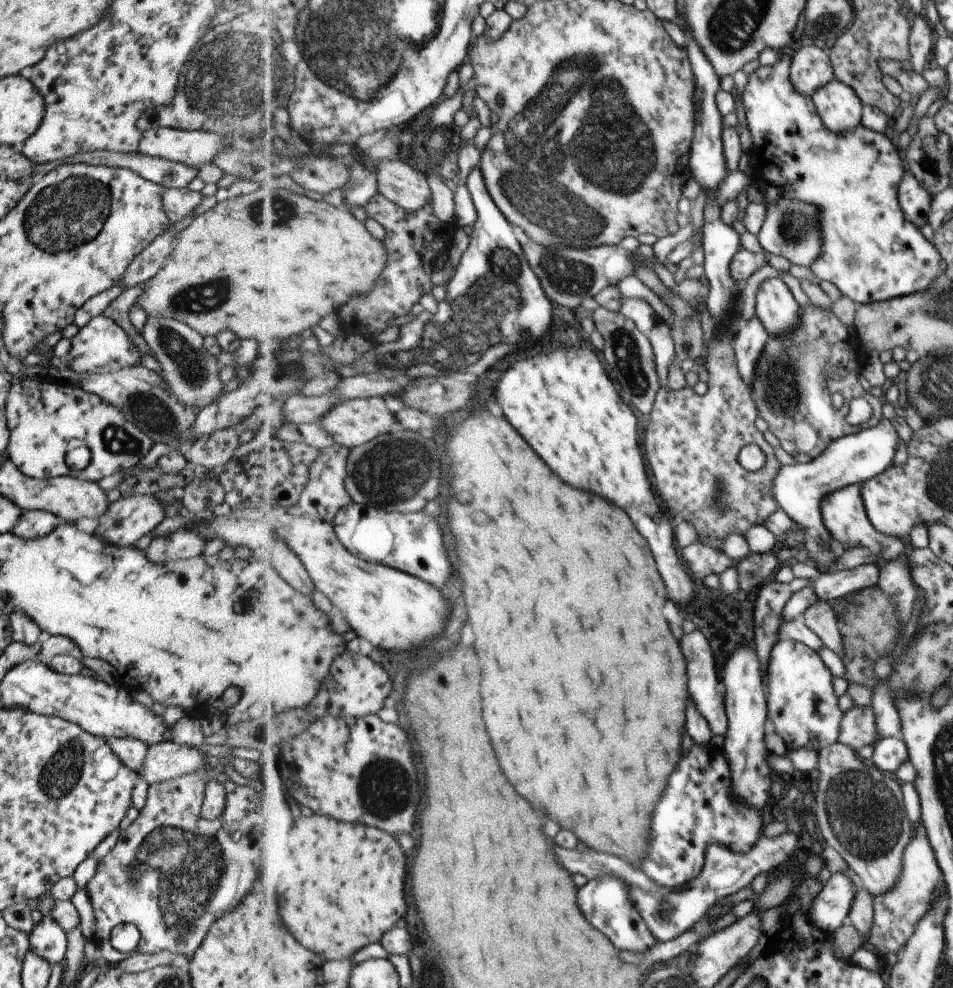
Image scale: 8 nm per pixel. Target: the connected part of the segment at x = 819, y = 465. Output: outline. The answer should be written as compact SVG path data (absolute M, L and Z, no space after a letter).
M883 419L878 425L864 431L850 434L833 441L818 457L808 463L783 465L774 480L774 495L780 508L791 515L793 520L805 527L837 551L844 549L836 545L830 530L825 528L822 517L822 504L830 494L851 485L862 485L886 471L895 460L899 444L899 434L889 420Z

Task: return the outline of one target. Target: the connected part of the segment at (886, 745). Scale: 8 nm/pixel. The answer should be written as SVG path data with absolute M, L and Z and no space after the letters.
M901 736L885 737L873 748L871 762L888 774L896 773L903 764L913 760L909 747Z

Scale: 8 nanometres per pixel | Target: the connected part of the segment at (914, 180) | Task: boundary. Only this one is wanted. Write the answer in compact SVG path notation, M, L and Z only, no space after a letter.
M910 170L906 171L901 181L899 198L908 220L919 228L923 224L927 224L927 212L929 212L931 196L922 182Z

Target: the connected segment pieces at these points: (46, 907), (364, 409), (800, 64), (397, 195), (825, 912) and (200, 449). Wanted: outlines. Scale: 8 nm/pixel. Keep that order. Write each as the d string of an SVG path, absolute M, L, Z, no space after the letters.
M49 896L39 902L36 908L42 914L41 918L28 933L29 950L43 957L50 966L62 964L66 949L66 934L51 916L53 905L54 898Z
M386 397L349 399L339 403L319 423L335 442L344 444L349 448L355 448L359 444L375 440L377 436L389 432L395 424L400 424L396 414L397 412L394 413L389 410Z
M807 41L795 49L790 69L794 85L811 96L837 78L830 54Z
M376 161L379 193L390 198L405 210L425 209L433 200L427 175L409 163L400 161Z
M847 873L832 875L811 905L810 920L830 934L841 929L854 905L854 882Z
M236 428L218 430L201 435L181 453L189 466L199 464L205 468L215 468L229 461L240 441L244 439Z

